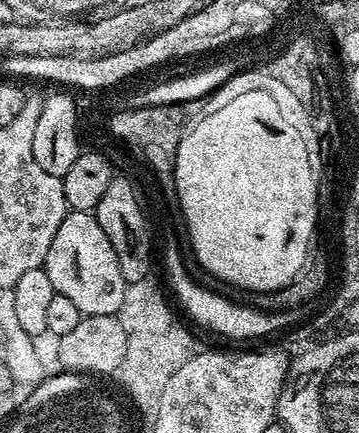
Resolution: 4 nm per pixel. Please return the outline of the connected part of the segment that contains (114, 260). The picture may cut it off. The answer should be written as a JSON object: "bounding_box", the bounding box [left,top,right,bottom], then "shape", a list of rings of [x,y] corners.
{"bounding_box":[42,210,128,316],"shape":[[[69,210],[68,215],[58,224],[58,232],[50,243],[50,252],[46,252],[46,260],[42,269],[46,276],[50,276],[50,284],[58,294],[66,296],[67,299],[80,310],[84,316],[106,316],[117,315],[122,308],[122,298],[126,293],[128,283],[122,276],[122,268],[118,268],[118,256],[114,252],[114,244],[102,232],[102,224],[98,224],[95,213],[87,210]]]}

